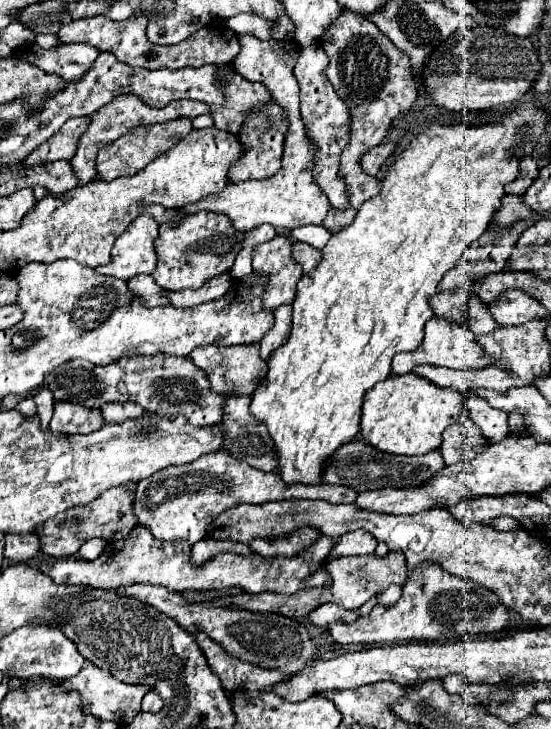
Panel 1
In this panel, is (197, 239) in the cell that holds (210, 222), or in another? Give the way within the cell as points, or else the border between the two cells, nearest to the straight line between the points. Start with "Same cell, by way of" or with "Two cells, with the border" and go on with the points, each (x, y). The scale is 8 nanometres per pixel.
Same cell, by way of (210, 232)

